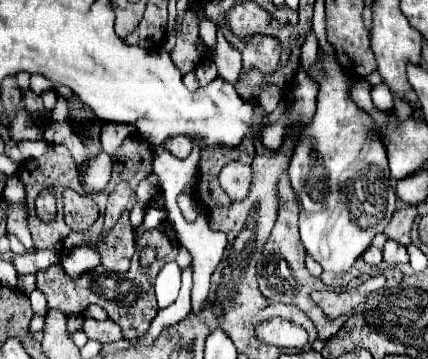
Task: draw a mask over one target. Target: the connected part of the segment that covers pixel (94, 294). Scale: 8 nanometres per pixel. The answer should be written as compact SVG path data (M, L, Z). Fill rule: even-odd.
M146 231L138 239L138 249L136 249L136 253L132 257L132 265L126 273L108 271L106 267L98 265L96 269L82 273L78 279L72 279L60 267L60 263L56 263L56 265L50 265L50 267L34 273L36 275L36 287L46 295L50 309L58 309L64 315L76 315L76 313L82 313L90 303L96 303L96 305L104 307L108 317L122 327L124 339L140 339L148 331L152 319L158 313L158 303L156 303L156 295L154 295L154 279L156 279L158 271L162 269L162 265L168 261L168 255L174 251L174 247L160 243L160 245L154 247L158 251L156 261L148 267L142 267L140 265L140 253L148 247L148 243L152 247L152 239L164 239L164 237L160 237L158 231Z

